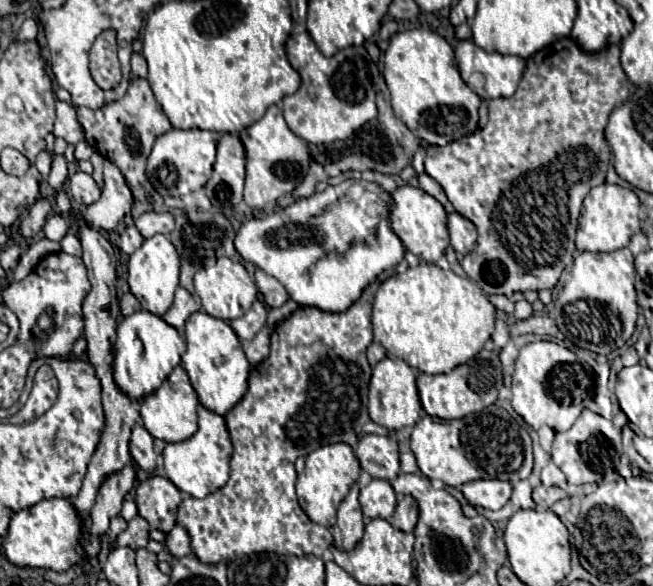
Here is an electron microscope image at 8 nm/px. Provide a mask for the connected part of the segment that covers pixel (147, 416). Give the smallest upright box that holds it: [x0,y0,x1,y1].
[139,365,199,443]

